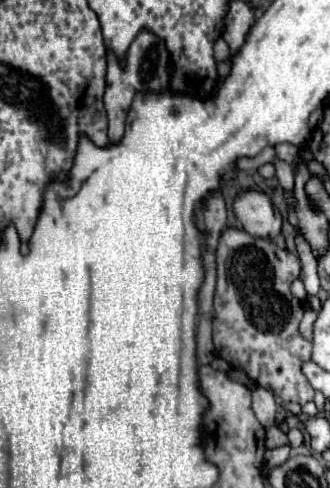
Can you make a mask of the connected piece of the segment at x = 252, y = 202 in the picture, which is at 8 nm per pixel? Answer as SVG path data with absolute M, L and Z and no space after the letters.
M244 190L234 198L232 210L244 230L258 238L272 238L280 232L282 218L274 212L270 198L258 190Z

